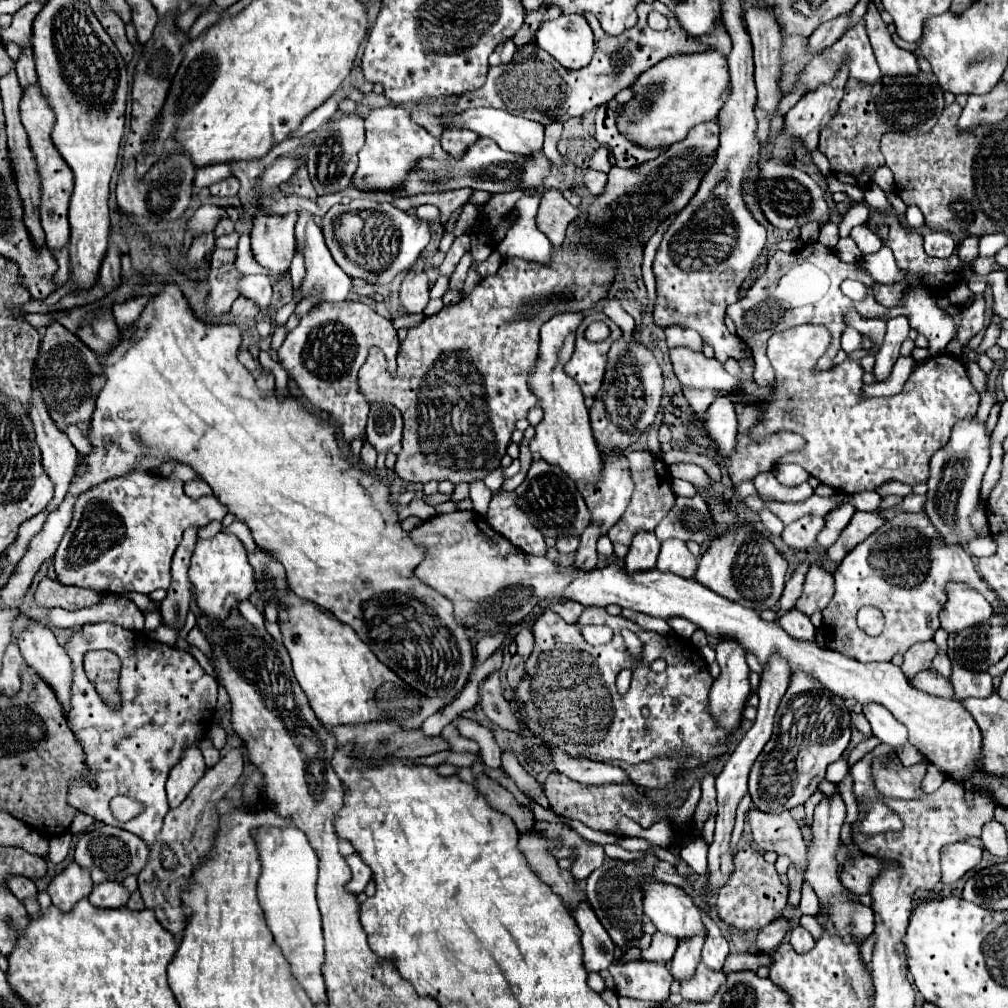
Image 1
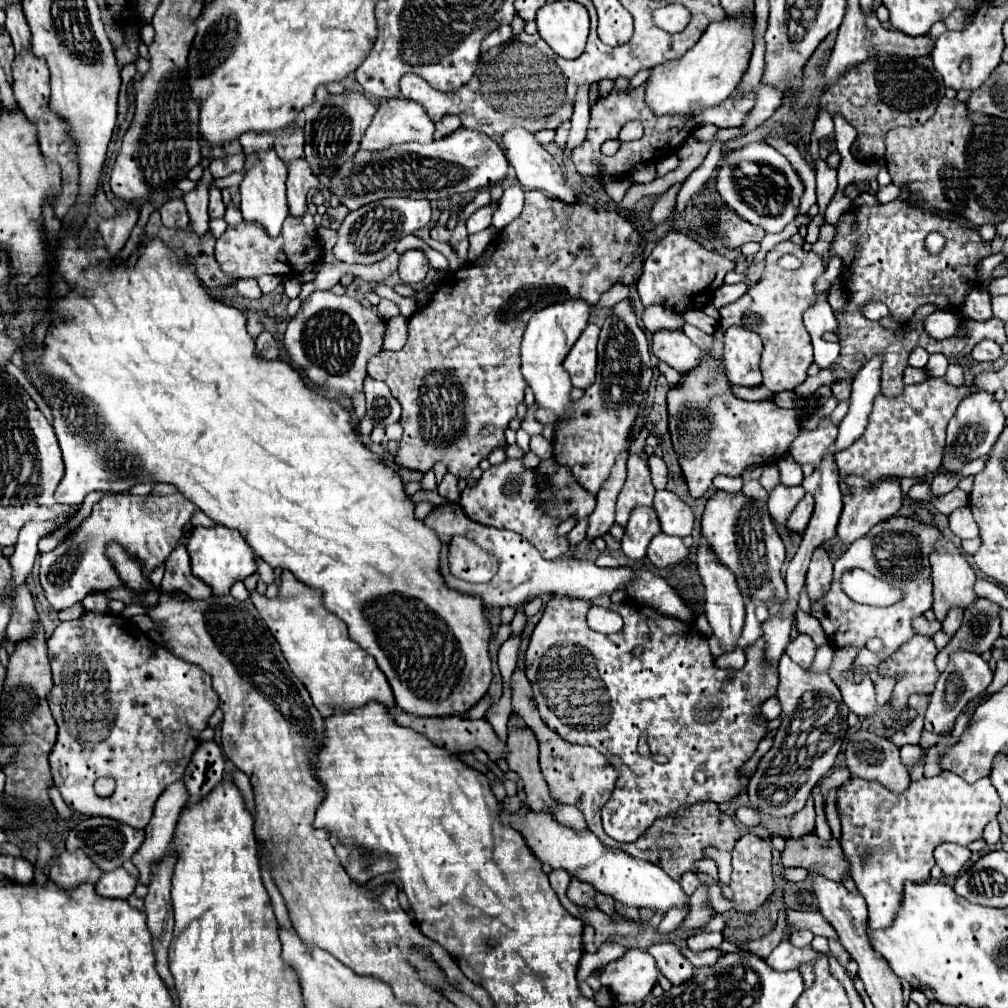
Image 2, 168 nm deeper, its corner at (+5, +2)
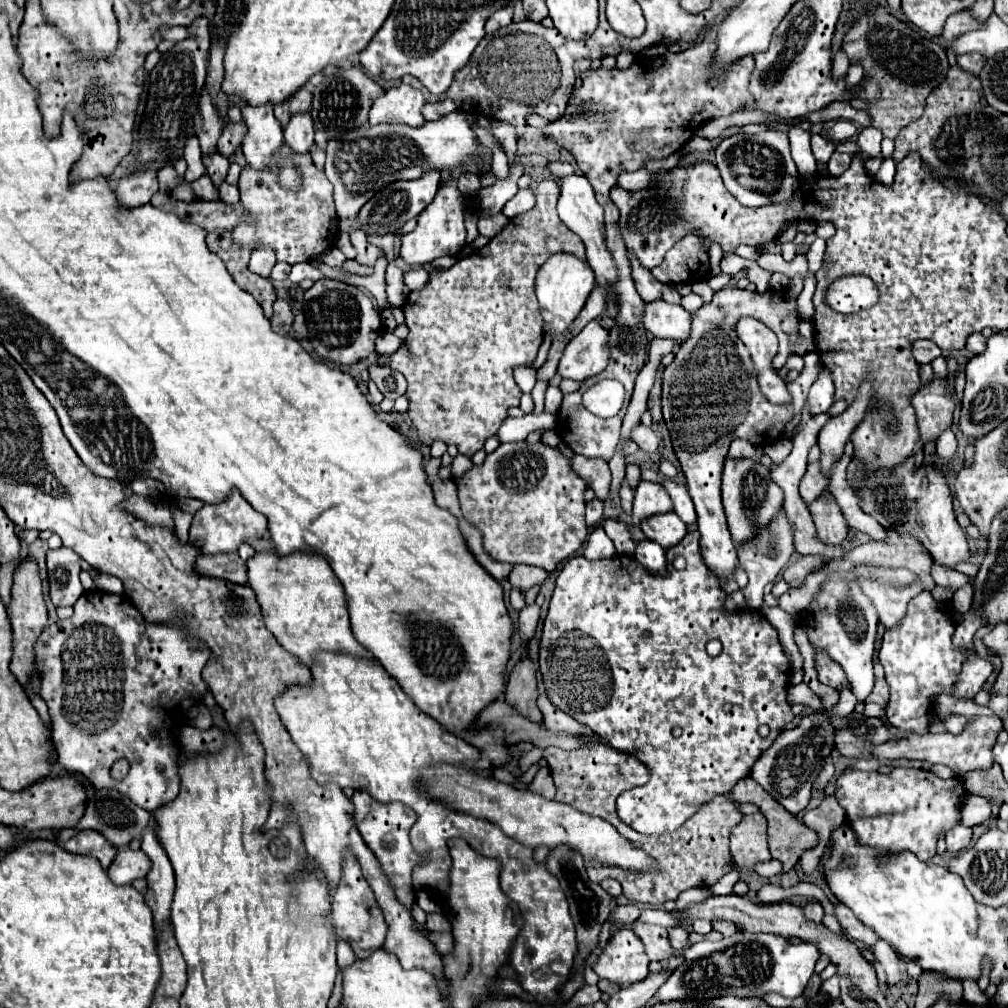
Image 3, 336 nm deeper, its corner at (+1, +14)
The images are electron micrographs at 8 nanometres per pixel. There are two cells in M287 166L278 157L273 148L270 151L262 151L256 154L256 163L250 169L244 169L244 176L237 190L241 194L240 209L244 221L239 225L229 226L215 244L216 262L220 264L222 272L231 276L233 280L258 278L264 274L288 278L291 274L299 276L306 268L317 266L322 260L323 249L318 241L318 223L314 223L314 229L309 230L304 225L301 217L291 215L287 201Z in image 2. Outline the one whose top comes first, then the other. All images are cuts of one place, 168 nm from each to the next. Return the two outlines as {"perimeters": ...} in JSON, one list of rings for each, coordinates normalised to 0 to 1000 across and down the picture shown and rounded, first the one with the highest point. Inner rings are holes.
{"perimeters":[[[[271,147],[254,153],[254,162],[248,168],[242,168],[242,175],[235,188],[239,192],[238,207],[245,221],[261,223],[268,235],[276,235],[287,210],[285,199],[285,165],[276,156]]],[[[286,210],[280,228],[276,235],[268,235],[264,226],[256,221],[250,222],[240,219],[237,223],[227,224],[213,242],[214,260],[218,262],[220,270],[229,274],[231,278],[256,276],[262,272],[286,276],[289,272],[297,274],[304,266],[314,264],[319,258],[320,247],[315,239],[315,221],[307,228],[299,215]]]]}

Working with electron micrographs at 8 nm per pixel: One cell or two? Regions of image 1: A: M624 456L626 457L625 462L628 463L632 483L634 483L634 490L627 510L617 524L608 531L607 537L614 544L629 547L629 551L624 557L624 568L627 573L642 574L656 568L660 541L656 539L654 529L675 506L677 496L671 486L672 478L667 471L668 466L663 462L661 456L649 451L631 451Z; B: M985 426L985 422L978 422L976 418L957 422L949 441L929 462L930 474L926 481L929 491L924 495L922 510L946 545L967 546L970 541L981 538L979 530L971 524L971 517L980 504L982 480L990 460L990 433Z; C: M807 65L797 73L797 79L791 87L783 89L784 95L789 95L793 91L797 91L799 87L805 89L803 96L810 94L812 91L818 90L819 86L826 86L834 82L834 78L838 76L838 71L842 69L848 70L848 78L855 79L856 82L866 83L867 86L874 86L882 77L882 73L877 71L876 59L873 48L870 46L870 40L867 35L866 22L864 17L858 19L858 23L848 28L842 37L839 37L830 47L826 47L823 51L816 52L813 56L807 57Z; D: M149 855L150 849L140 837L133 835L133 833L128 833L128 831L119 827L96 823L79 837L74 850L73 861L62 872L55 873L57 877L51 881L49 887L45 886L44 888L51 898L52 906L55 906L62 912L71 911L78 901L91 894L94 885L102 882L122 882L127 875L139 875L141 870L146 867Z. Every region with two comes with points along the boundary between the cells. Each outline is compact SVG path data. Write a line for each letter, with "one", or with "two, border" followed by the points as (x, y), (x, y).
A: two, border (653, 532), (641, 530), (633, 538), (629, 546)
B: one
C: one
D: two, border (73, 860), (90, 876), (94, 884)

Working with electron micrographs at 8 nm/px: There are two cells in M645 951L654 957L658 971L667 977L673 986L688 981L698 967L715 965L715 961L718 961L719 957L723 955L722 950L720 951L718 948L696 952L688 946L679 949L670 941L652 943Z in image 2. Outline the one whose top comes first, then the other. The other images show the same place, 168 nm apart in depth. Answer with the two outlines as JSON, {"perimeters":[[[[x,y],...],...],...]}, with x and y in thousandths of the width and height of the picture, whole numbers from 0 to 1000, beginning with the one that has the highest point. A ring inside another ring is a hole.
{"perimeters":[[[[653,934],[643,938],[645,948],[651,952],[651,959],[656,967],[662,969],[668,978],[683,973],[691,961],[679,949],[675,941],[665,934]]],[[[681,938],[677,939],[675,943],[677,947],[691,960],[697,958],[707,958],[709,957],[709,953],[712,953],[713,949],[717,947],[716,942],[714,943],[712,940],[704,940],[699,943],[690,944],[690,942],[687,942]]]]}

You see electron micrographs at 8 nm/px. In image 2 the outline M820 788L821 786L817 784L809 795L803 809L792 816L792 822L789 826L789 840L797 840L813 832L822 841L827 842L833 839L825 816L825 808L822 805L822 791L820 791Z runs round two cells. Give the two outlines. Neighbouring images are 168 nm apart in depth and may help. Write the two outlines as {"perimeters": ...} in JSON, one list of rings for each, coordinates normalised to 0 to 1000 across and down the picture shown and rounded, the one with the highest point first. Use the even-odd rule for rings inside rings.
{"perimeters":[[[[811,778],[807,785],[805,786],[805,788],[807,788],[808,791],[808,805],[810,805],[810,813],[809,814],[809,818],[808,818],[808,827],[810,827],[810,829],[813,832],[815,832],[815,834],[817,833],[818,835],[823,834],[825,831],[825,826],[824,826],[824,822],[823,819],[821,817],[821,814],[819,813],[819,808],[818,808],[818,802],[816,801],[817,799],[815,799],[815,785],[813,785],[814,780],[813,778]]],[[[804,788],[797,803],[786,810],[786,815],[783,819],[783,833],[791,833],[796,831],[798,828],[808,825],[808,813],[810,813],[810,805],[808,805],[808,791],[807,788]]]]}

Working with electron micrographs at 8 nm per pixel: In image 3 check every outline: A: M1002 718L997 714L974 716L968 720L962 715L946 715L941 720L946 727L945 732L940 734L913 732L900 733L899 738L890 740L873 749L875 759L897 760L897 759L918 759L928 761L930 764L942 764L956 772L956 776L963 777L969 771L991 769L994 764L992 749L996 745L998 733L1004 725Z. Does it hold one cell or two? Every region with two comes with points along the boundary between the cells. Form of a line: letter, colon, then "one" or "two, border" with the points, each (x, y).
A: two, border (967, 719), (962, 730), (958, 733), (945, 732)

